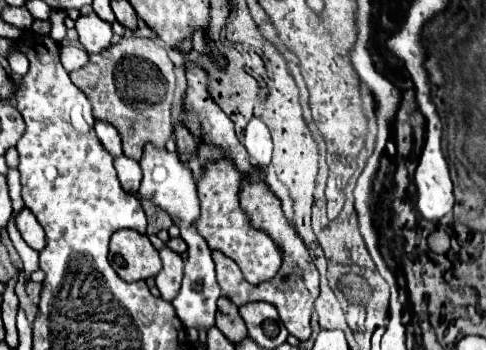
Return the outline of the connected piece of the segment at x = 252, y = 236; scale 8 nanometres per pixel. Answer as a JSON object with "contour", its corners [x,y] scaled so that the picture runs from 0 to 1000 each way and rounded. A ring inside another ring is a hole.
{"contour":[[[471,451],[430,457],[422,469],[414,509],[405,514],[414,611],[409,629],[401,629],[401,651],[418,680],[447,680],[451,714],[488,749],[488,760],[496,766],[512,811],[537,811],[545,800],[558,800],[570,783],[582,749],[582,726],[549,663],[521,651],[512,640],[512,623],[492,583],[492,549],[508,509],[516,509],[516,491],[488,486],[479,457]]]}

